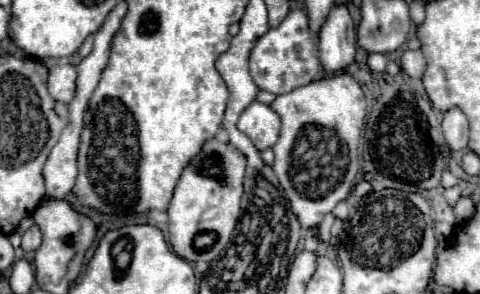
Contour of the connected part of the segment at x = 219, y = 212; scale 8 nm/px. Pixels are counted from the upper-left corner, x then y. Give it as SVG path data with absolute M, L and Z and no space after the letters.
M216 138L202 144L200 154L184 168L168 206L170 244L178 256L188 262L210 262L226 248L240 216L244 170L246 158L232 144L224 144Z

